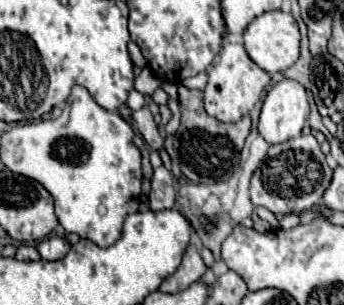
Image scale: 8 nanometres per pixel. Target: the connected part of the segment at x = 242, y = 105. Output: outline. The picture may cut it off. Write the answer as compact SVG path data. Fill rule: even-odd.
M223 42L219 56L215 58L215 64L209 70L209 82L205 88L205 110L221 122L237 122L241 120L241 116L253 110L269 82L271 76L249 58L243 44Z

